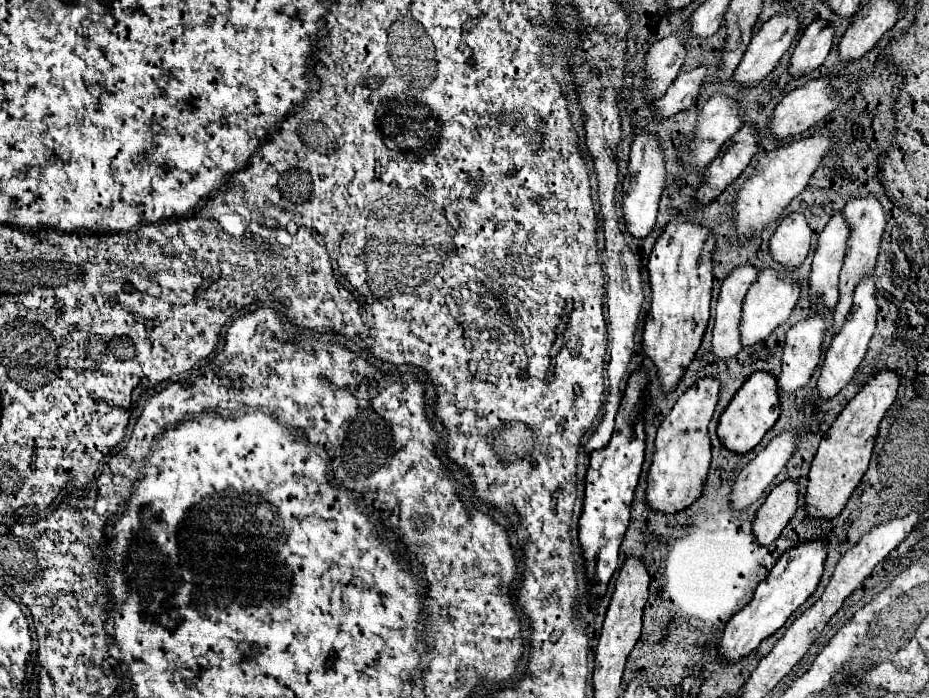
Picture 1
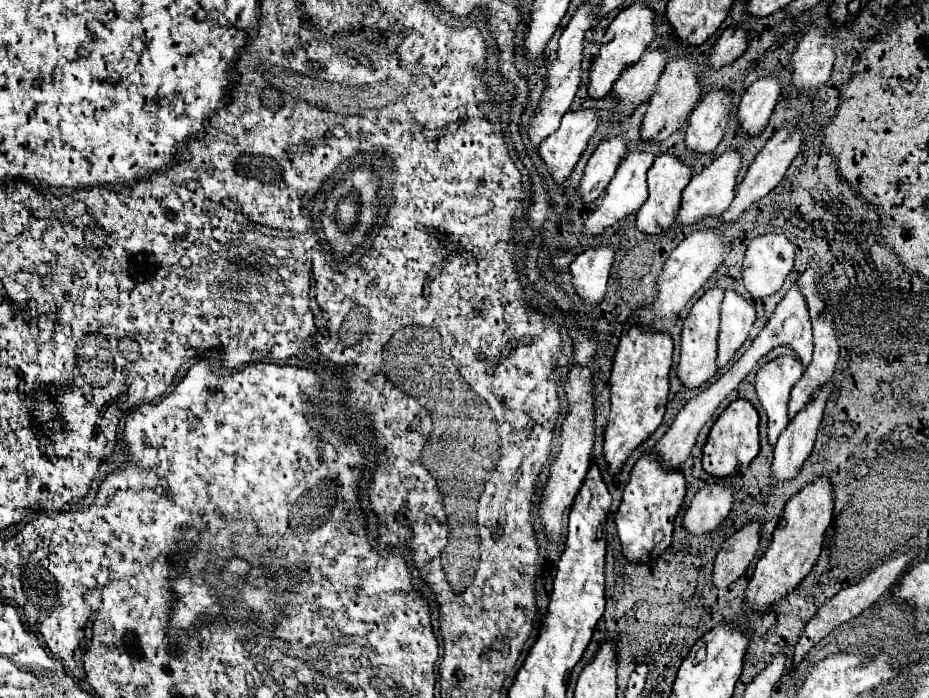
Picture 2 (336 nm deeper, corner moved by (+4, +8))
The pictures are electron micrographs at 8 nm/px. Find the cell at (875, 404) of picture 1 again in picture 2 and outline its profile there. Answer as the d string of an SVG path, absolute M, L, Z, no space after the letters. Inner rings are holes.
M819 476L815 482L805 484L787 504L781 514L781 520L773 532L773 540L769 550L761 556L755 566L753 578L747 590L747 604L757 610L765 610L765 606L773 604L785 592L791 592L813 568L819 558L825 530L831 524L833 516L833 484L827 476Z

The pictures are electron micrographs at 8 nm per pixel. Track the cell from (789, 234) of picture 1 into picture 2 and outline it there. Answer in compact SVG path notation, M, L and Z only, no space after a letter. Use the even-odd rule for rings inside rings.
M769 232L769 234L753 238L747 246L745 262L743 262L743 284L747 292L755 298L775 294L783 286L785 276L793 270L793 260L795 260L795 246L785 234Z

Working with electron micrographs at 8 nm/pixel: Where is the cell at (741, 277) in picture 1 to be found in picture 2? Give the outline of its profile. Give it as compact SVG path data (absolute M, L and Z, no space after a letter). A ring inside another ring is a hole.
M723 288L707 290L691 308L683 332L681 332L681 360L679 360L679 378L685 386L697 388L705 384L717 372L717 334L719 334L719 320L721 320L721 302L723 302Z

